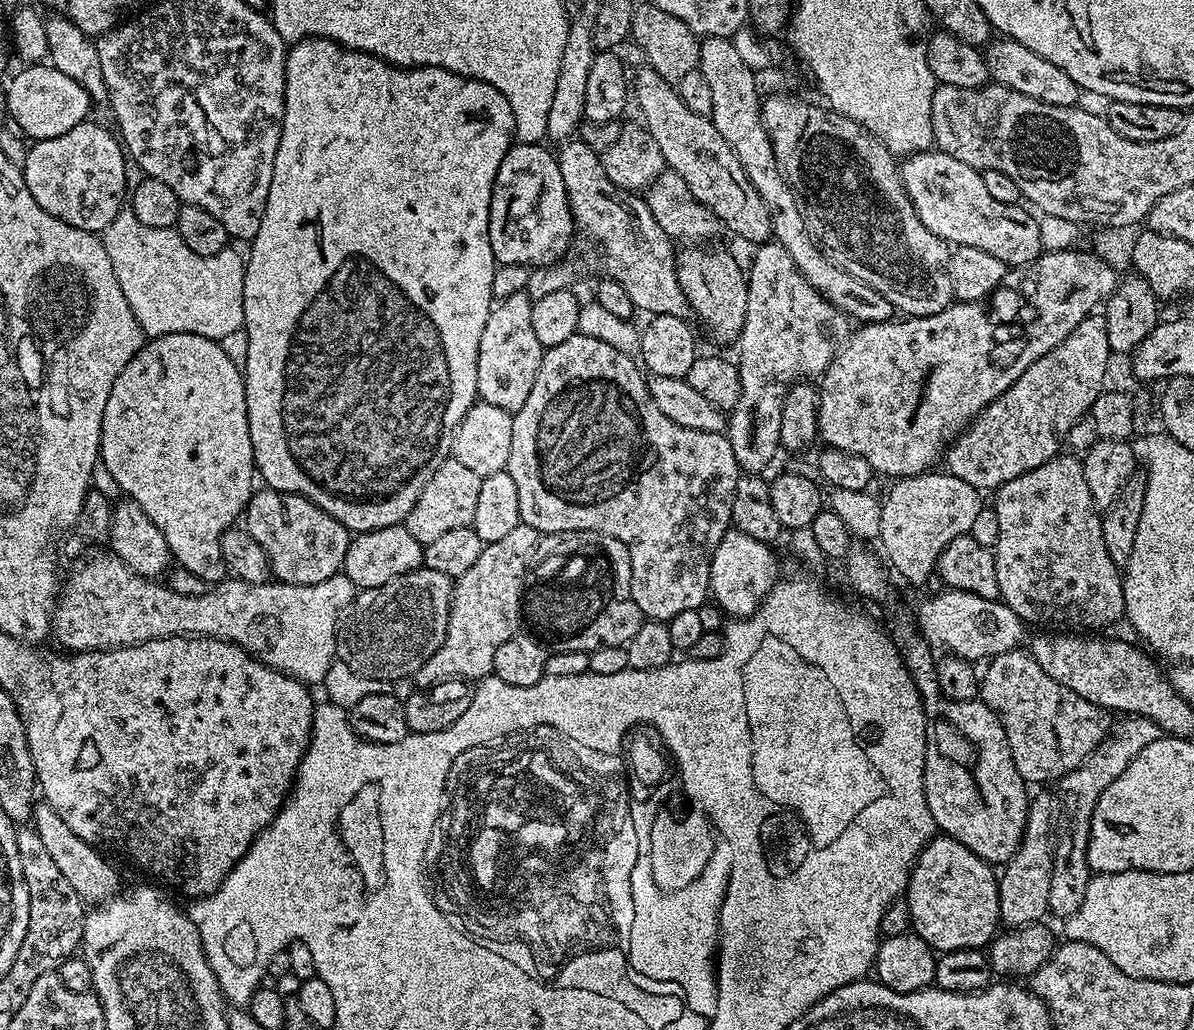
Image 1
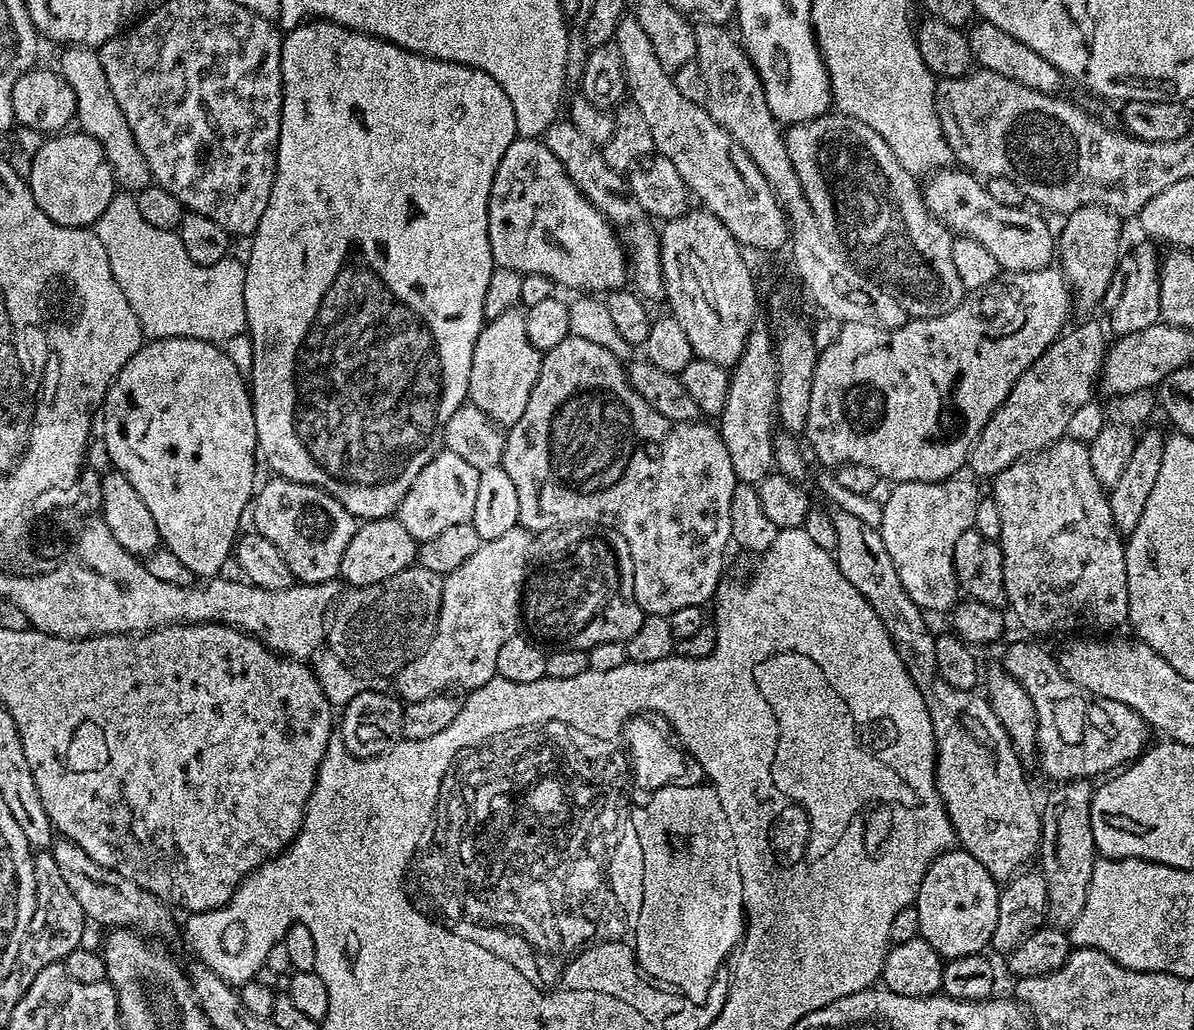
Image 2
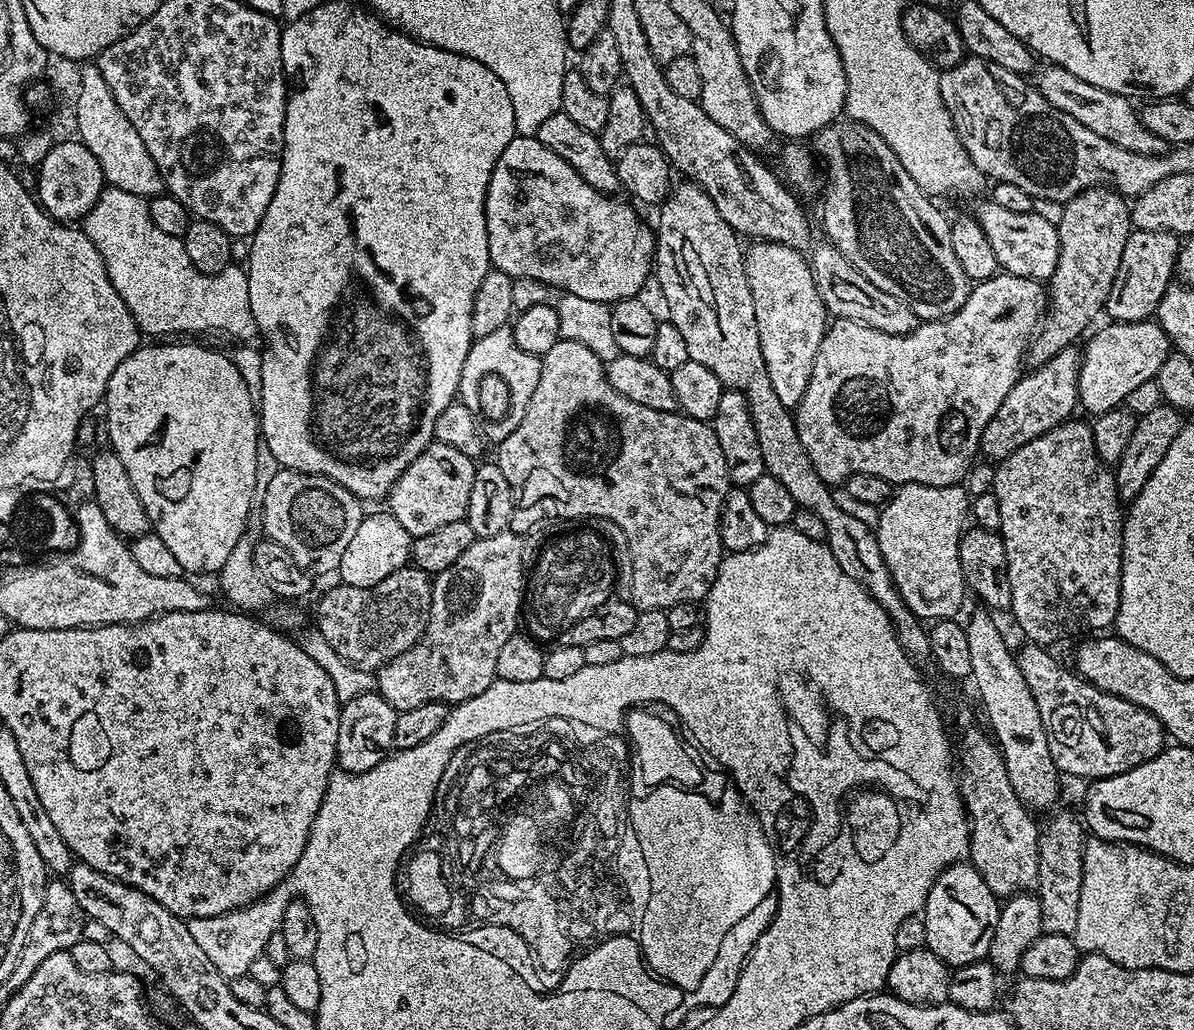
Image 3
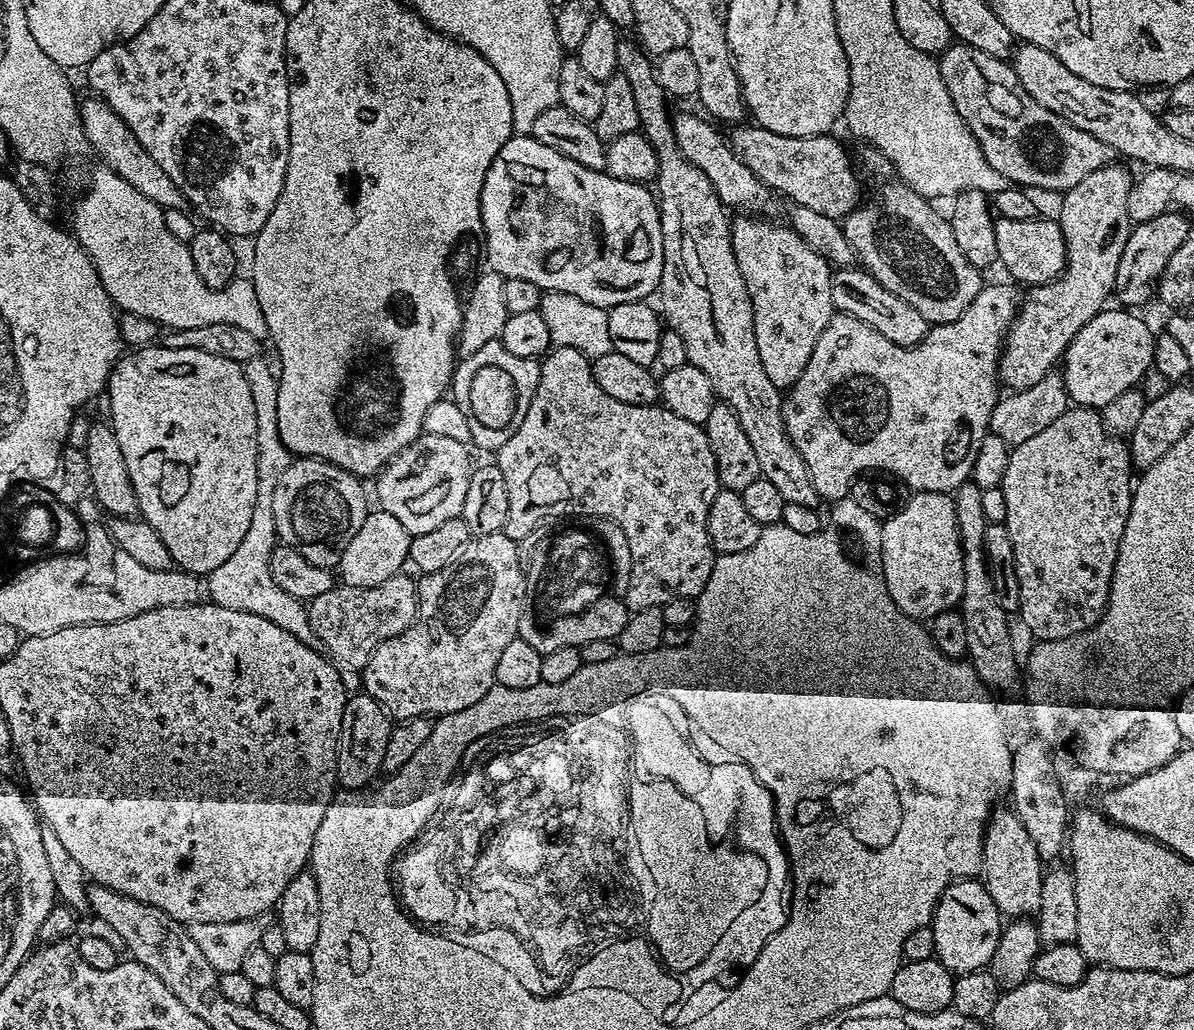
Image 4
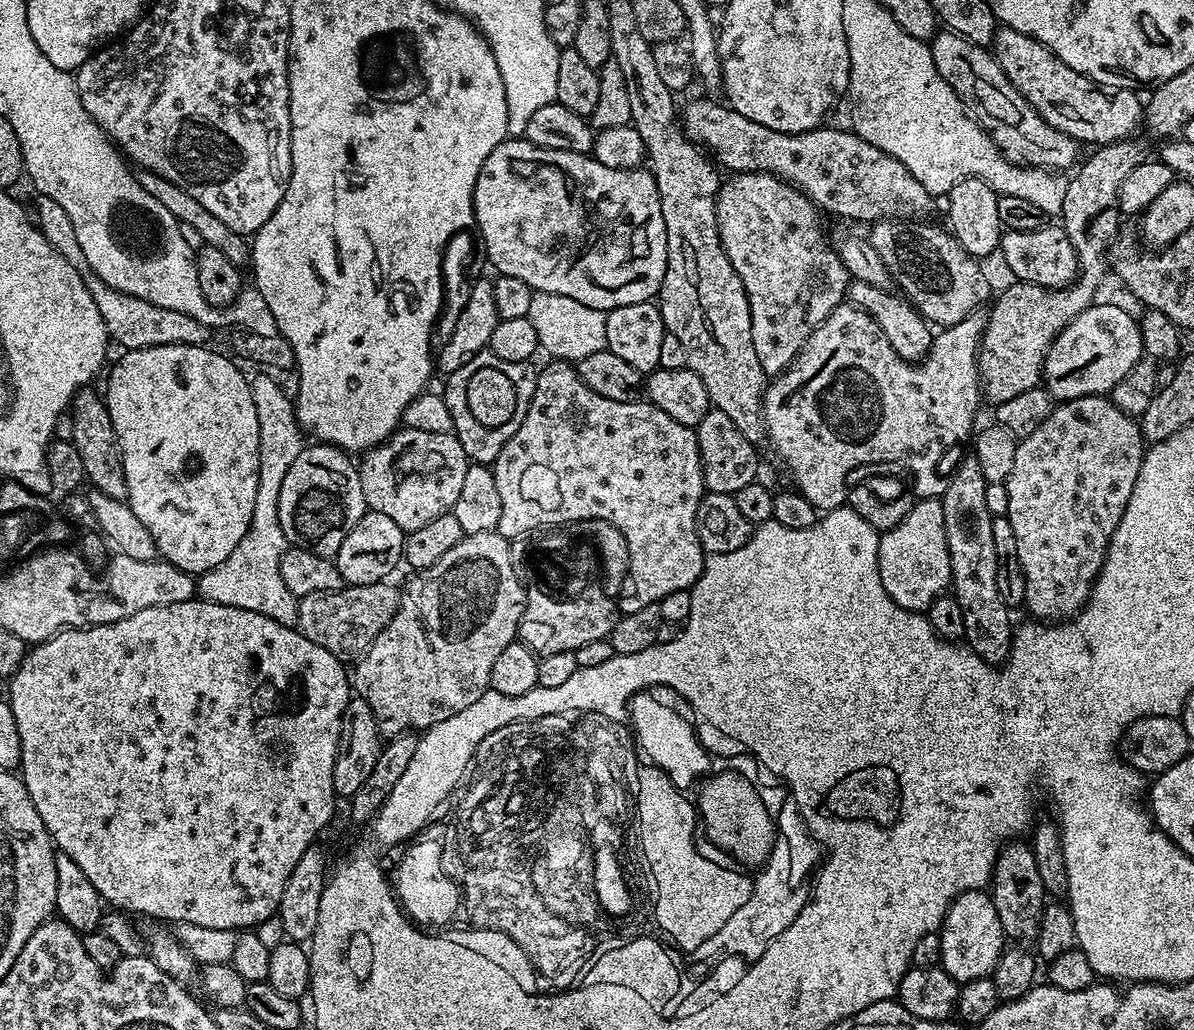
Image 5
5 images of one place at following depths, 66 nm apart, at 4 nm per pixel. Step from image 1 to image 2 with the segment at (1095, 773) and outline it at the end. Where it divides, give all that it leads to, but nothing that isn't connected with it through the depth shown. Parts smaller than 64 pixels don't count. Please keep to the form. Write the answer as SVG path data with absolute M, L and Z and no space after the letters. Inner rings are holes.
M1073 778L1060 782L1042 804L1042 823L1040 826L1040 847L1038 849L1038 871L1046 878L1046 902L1048 903L1047 923L1054 928L1071 928L1086 906L1086 894L1090 894L1090 874L1098 859L1094 834L1090 830L1090 806L1092 805L1093 785L1087 779Z

